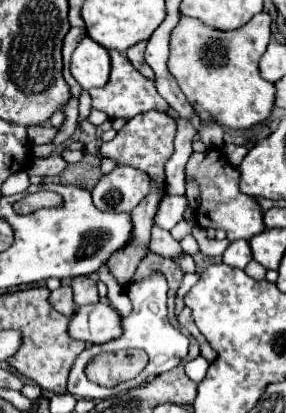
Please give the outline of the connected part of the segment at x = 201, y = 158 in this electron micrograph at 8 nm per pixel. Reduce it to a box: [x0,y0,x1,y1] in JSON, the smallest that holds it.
[186,149,266,241]

